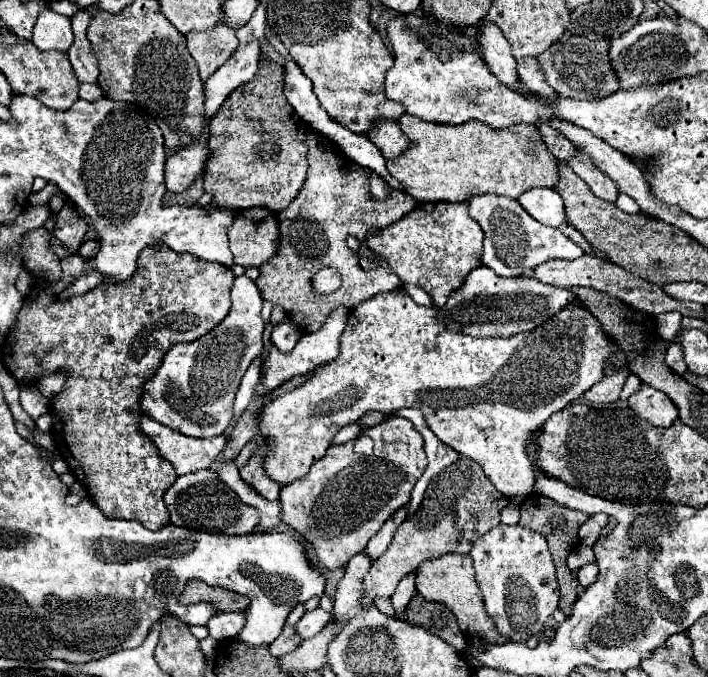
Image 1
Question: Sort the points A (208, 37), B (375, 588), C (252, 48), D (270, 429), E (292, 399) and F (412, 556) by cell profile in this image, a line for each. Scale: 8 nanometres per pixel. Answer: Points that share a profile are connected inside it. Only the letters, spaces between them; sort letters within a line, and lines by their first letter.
A
B F
C
D E

